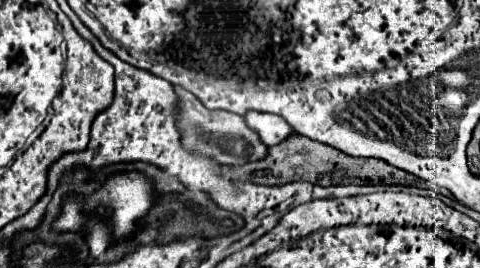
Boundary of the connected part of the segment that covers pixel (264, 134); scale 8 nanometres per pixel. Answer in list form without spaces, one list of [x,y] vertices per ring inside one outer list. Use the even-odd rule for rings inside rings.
[[[247,112],[245,122],[249,128],[253,128],[261,140],[267,146],[275,146],[281,144],[283,140],[287,140],[289,136],[295,134],[295,130],[281,118],[275,114],[265,114],[265,112]]]

